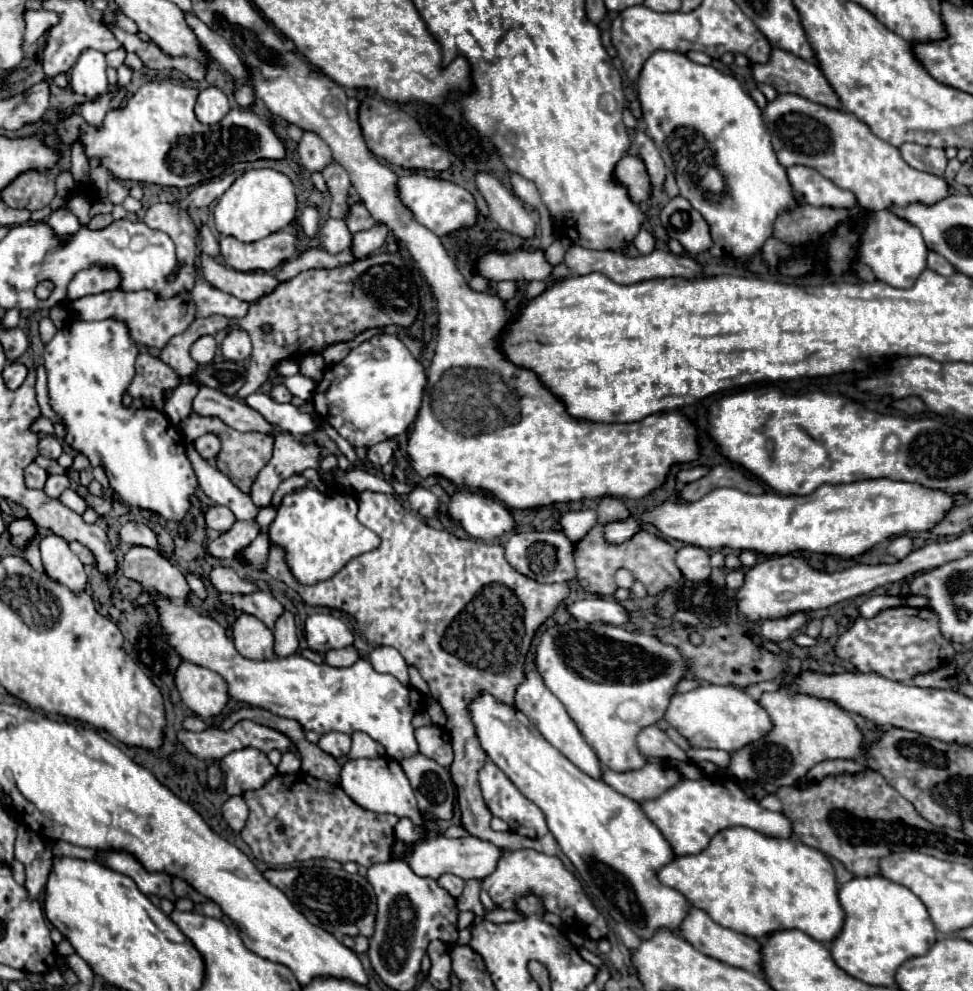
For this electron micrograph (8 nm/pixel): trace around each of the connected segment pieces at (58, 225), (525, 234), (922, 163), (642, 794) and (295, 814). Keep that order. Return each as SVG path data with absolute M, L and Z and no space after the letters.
M61 207L61 209L53 211L47 225L53 229L53 233L57 235L59 241L69 241L71 235L75 235L81 229L81 223L79 223L77 215L73 215L67 207Z
M477 173L475 183L487 201L491 219L503 231L519 235L523 239L535 239L535 235L537 235L535 217L525 209L525 205L509 189L505 189L489 173Z
M903 143L899 147L899 153L905 159L905 163L909 163L913 169L919 169L937 177L941 177L947 167L947 157L943 149L923 147L917 143Z
M647 761L641 769L631 769L631 771L603 769L601 779L621 795L641 803L641 801L659 797L659 793L665 793L681 777L677 769L671 767L669 763Z
M299 771L293 775L275 775L261 789L247 791L243 799L249 807L249 819L241 837L251 847L255 859L271 867L305 859L353 861L371 867L391 859L391 845L395 843L393 825L399 817L371 813L355 805L339 785L319 781Z

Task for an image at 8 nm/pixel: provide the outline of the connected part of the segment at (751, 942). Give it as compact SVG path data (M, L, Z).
M689 907L681 927L677 929L677 933L689 941L697 951L701 951L703 955L709 955L717 961L723 961L727 965L733 965L733 967L739 967L739 969L747 969L751 973L761 973L761 945L757 939L753 937L747 937L743 933L737 933L733 929L727 929L727 927L721 927L719 923L715 923L705 911L697 909L697 907Z

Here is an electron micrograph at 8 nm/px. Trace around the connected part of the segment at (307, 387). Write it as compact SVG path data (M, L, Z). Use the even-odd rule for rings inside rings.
M293 375L293 377L287 377L283 379L283 385L295 395L295 397L301 397L301 399L311 399L313 397L313 391L315 391L315 381L305 377L305 375Z

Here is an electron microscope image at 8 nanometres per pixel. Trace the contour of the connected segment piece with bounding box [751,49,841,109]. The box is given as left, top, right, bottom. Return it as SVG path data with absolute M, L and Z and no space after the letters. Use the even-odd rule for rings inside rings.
M773 49L771 51L771 61L767 65L753 65L753 79L759 83L767 83L771 85L777 93L795 93L801 95L813 103L825 105L829 109L841 109L841 101L837 97L837 93L833 91L833 87L829 85L829 81L825 79L825 75L821 73L821 69L789 51L783 49Z

